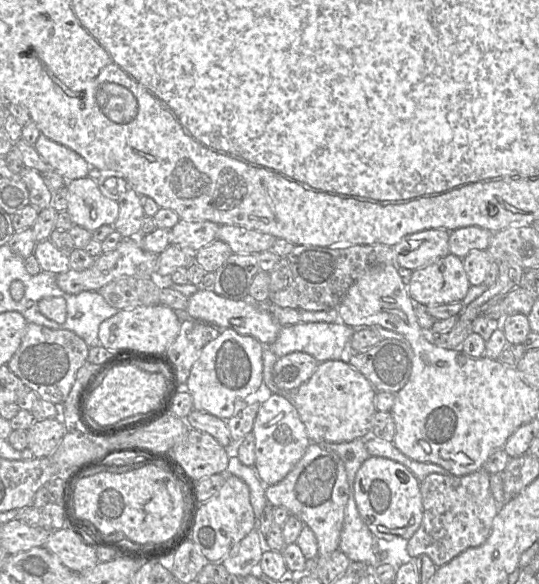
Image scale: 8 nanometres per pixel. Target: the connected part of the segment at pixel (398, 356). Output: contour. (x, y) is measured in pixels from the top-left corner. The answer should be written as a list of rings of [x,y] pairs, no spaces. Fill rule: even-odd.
[[[382,339],[358,353],[349,349],[349,364],[362,373],[377,392],[397,393],[409,380],[413,350],[406,340]]]

